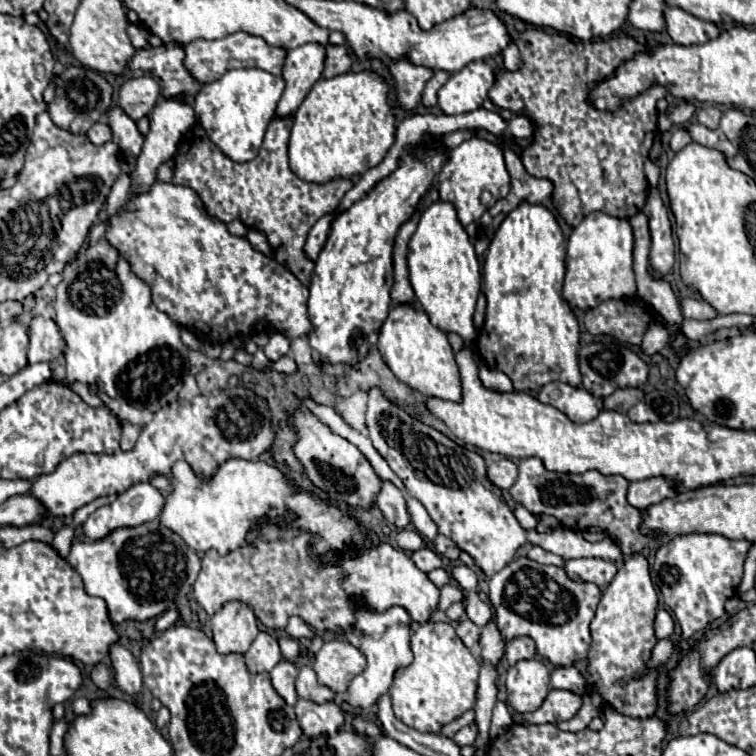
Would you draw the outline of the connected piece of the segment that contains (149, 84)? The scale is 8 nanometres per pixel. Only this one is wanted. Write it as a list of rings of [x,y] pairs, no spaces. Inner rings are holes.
[[[139,77],[123,83],[119,91],[118,105],[133,121],[139,121],[147,113],[151,113],[151,109],[159,103],[159,97],[159,83],[151,77]]]

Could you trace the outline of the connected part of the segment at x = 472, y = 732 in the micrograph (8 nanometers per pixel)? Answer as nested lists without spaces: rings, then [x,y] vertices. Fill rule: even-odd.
[[[471,723],[471,725],[467,725],[467,727],[463,727],[463,729],[459,729],[457,733],[455,733],[455,737],[453,737],[453,741],[459,745],[459,747],[463,747],[463,745],[471,745],[473,741],[475,741],[475,737],[477,737],[477,733],[479,733],[479,729],[477,729],[477,725],[475,723]]]

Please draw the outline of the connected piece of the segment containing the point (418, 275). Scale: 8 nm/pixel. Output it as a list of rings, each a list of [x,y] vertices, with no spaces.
[[[435,201],[423,211],[417,231],[409,241],[407,263],[417,303],[429,315],[431,323],[441,331],[453,331],[471,341],[475,337],[473,311],[481,291],[481,269],[467,231],[449,201]]]

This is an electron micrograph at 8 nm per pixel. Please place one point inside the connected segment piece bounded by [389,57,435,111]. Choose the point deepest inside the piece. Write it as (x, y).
(410, 79)

